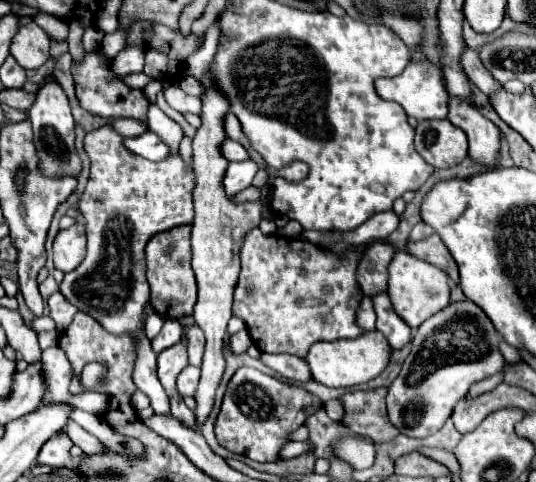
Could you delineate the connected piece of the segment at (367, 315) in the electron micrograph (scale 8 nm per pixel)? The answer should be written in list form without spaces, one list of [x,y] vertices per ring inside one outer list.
[[[362,296],[358,312],[356,312],[356,324],[364,332],[368,332],[368,330],[374,330],[374,322],[376,322],[376,314],[372,310],[372,300],[368,296]]]

